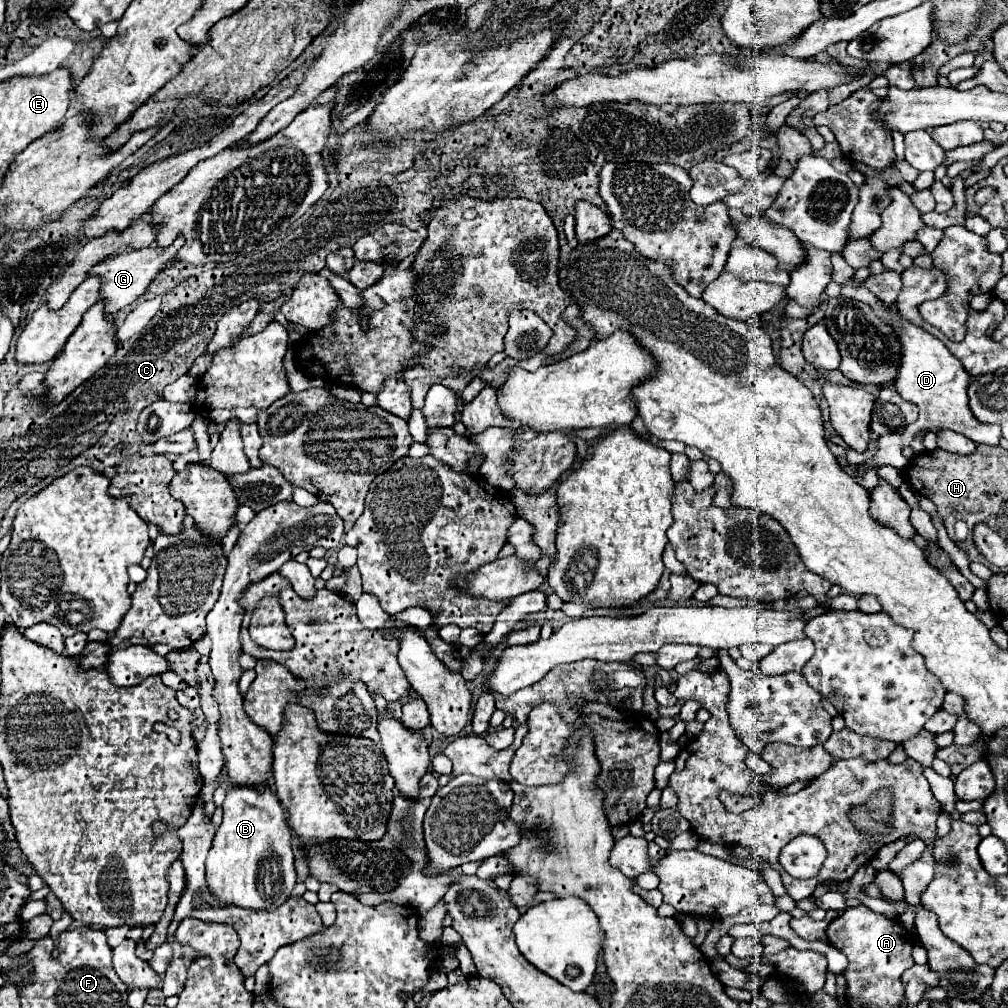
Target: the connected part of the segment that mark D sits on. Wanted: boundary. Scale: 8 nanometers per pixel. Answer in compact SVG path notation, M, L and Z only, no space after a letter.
M899 317L901 327L893 325L897 329L897 333L901 335L901 347L903 347L903 357L901 357L901 365L899 365L899 377L895 381L895 389L901 395L903 401L915 403L919 407L919 419L909 425L909 429L905 429L905 433L901 435L885 435L877 439L877 451L875 455L865 461L867 469L877 469L883 465L893 465L893 467L905 467L905 459L901 455L901 449L909 445L909 441L913 439L913 435L921 429L929 429L929 427L937 427L937 429L951 429L955 433L961 433L965 437L969 437L975 443L983 443L983 445L999 445L1001 439L1001 427L999 425L985 425L979 423L975 419L975 415L969 409L969 399L967 399L967 389L971 383L971 375L965 371L965 367L961 365L961 361L957 361L947 349L945 345L925 333L923 329L917 329L915 325L909 325L903 321L903 317Z

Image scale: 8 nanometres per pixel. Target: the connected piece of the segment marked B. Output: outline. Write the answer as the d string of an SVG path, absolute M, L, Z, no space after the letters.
M229 787L223 823L207 855L207 887L221 907L237 905L251 911L275 911L291 897L295 887L291 829L271 789L261 793L249 787Z

